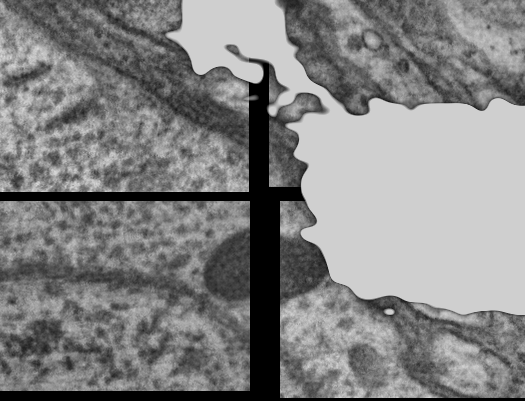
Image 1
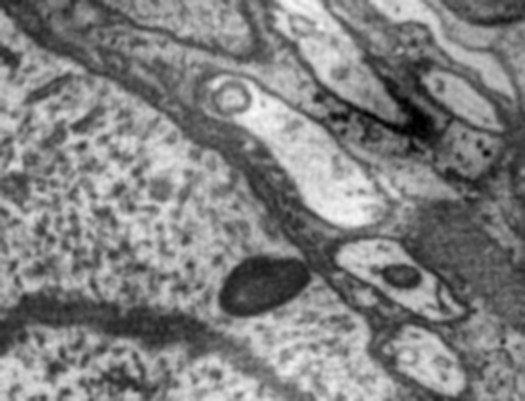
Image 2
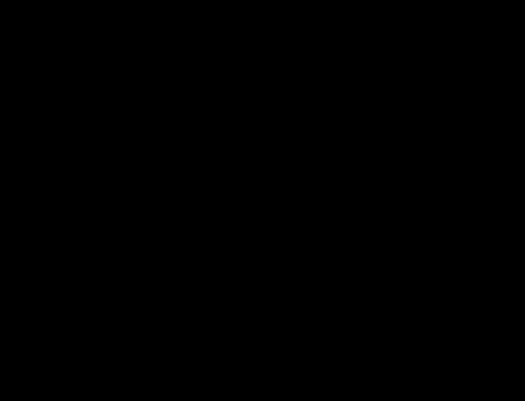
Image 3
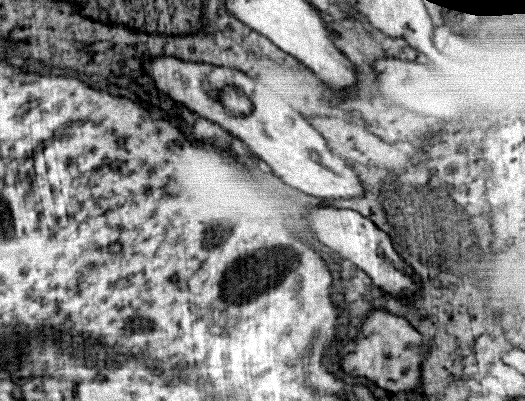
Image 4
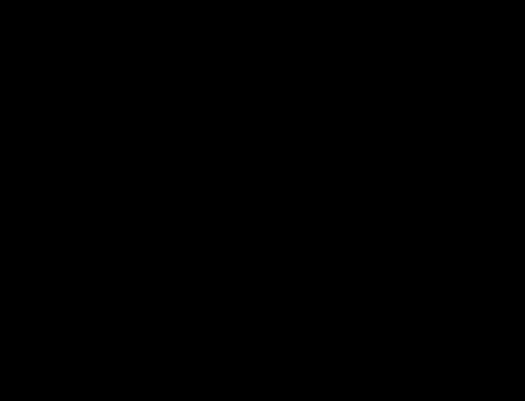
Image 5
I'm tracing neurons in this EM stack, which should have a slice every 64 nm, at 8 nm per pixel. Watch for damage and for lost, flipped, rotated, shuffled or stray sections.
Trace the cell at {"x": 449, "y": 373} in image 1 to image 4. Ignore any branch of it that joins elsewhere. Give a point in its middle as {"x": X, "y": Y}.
{"x": 389, "y": 351}

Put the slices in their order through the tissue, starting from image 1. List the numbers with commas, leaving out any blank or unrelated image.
1, 2, 4

